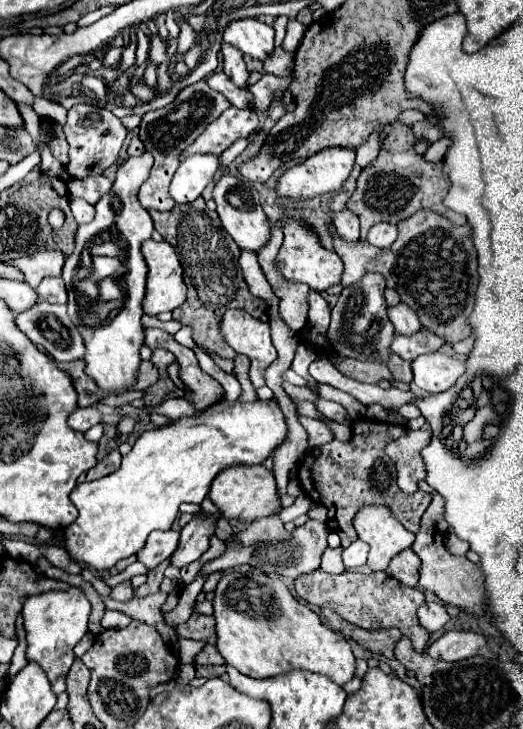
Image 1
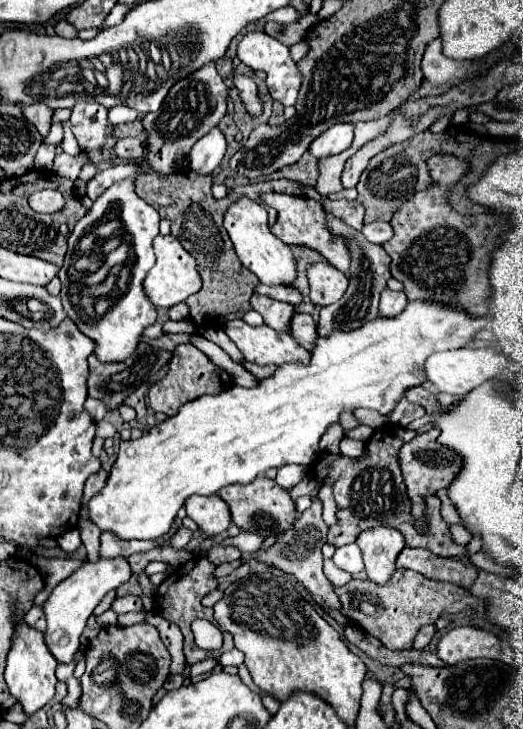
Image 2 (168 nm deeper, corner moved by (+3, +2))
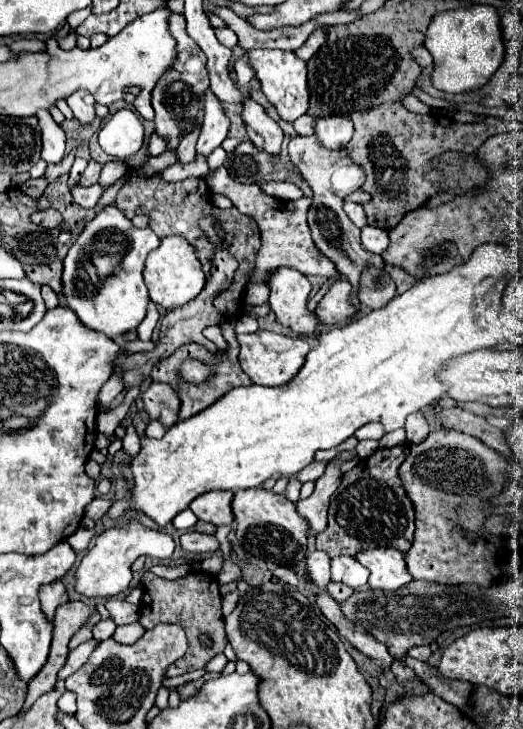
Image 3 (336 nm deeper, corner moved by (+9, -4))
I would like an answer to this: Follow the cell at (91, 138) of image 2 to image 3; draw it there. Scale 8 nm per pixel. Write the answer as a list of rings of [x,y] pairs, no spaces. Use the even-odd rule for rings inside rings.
[[[77,91],[77,93],[73,93],[73,95],[67,99],[67,105],[71,107],[75,119],[77,119],[83,127],[91,125],[93,119],[97,117],[97,115],[95,115],[95,99],[93,99],[87,91]]]

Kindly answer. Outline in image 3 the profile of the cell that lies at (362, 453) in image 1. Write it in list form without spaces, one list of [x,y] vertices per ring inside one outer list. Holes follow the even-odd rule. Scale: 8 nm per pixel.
[[[407,445],[377,449],[369,459],[363,459],[357,465],[357,469],[353,469],[341,479],[341,485],[331,497],[327,529],[317,535],[317,549],[329,553],[329,557],[337,555],[353,557],[361,549],[371,547],[395,547],[401,553],[405,553],[411,547],[413,507],[397,475],[397,469],[407,455],[409,455]]]

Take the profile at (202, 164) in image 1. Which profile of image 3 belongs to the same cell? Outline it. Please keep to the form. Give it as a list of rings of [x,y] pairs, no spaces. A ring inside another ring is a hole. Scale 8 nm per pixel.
[[[207,89],[207,97],[205,97],[205,121],[201,127],[201,135],[197,139],[197,153],[203,157],[209,157],[209,153],[213,149],[217,149],[223,139],[227,137],[227,129],[229,129],[229,119],[223,113],[221,103],[217,101],[217,97],[211,93],[211,89]]]

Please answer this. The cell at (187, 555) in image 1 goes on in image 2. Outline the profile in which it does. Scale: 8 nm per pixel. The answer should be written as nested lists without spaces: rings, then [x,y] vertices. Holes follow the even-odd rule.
[[[193,495],[187,499],[185,509],[187,509],[187,515],[195,523],[199,523],[199,529],[209,535],[219,535],[231,525],[229,507],[217,495],[209,495],[209,497]]]

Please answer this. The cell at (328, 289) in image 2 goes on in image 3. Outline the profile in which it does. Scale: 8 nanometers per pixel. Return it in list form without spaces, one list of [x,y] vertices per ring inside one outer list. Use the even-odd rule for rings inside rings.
[[[347,279],[335,281],[323,299],[315,307],[315,315],[321,319],[323,325],[333,327],[337,323],[345,323],[353,315],[353,307],[349,305],[349,293],[351,293],[351,283]]]

